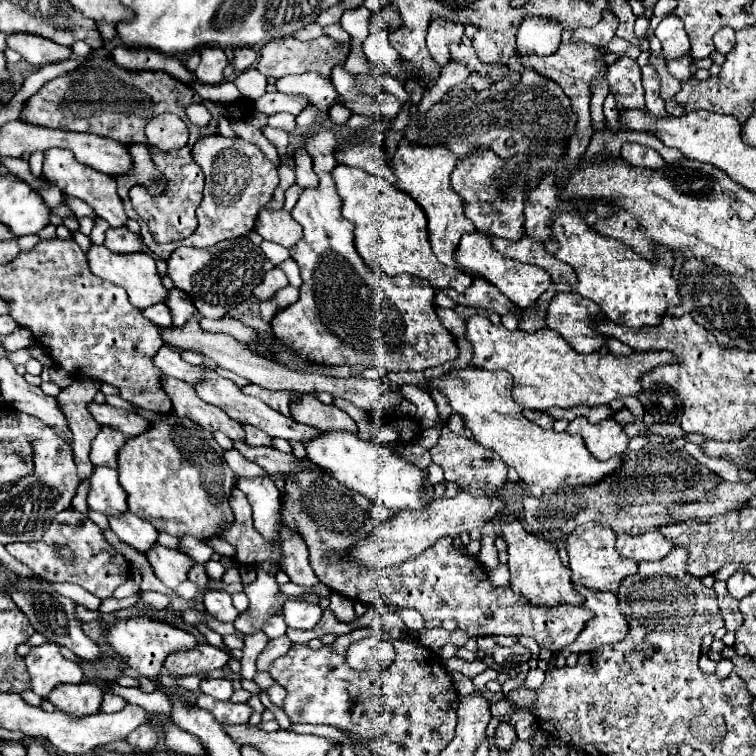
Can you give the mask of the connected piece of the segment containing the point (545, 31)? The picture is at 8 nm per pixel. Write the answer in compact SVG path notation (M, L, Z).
M526 16L518 28L516 50L520 56L548 56L560 46L562 28L542 16Z

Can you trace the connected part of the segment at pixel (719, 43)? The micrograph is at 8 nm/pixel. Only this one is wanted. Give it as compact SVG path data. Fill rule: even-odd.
M722 28L714 34L714 46L716 46L716 52L720 54L728 54L732 48L734 48L736 40L734 40L734 30L732 28Z

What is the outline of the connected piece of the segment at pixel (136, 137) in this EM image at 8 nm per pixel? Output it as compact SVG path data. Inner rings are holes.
M92 58L84 62L76 72L54 78L48 84L44 84L38 94L26 100L26 104L20 110L20 118L32 124L48 126L48 128L108 136L122 144L134 144L134 142L146 144L144 126L148 124L148 120L152 120L154 116L162 112L174 112L190 128L188 142L195 144L202 136L218 133L218 116L222 112L230 118L246 116L242 106L244 104L236 104L236 106L228 106L226 110L222 110L218 104L202 100L190 86L172 78L166 72L130 72L130 70L116 66L114 62L106 58ZM190 104L204 104L210 110L212 119L208 126L200 128L189 121L186 108Z

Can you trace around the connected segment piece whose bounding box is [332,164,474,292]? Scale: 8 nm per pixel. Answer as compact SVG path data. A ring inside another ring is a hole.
M338 164L332 172L332 178L342 198L342 216L356 226L354 246L364 264L388 276L406 272L414 278L424 278L432 284L434 290L454 288L456 292L464 292L472 284L474 278L470 274L456 268L446 268L436 260L428 240L428 220L424 216L424 210L420 208L420 204L416 204L416 200L412 200L412 196L398 190L384 178L356 166Z

